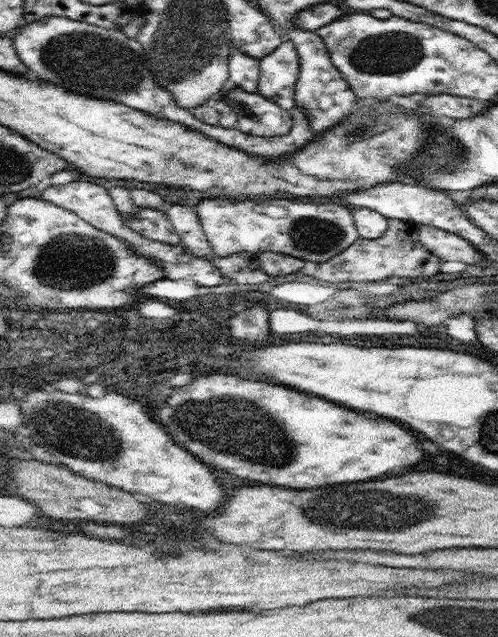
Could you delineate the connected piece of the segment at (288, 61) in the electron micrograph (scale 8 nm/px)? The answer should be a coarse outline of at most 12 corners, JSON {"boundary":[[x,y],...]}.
{"boundary":[[291,40],[260,59],[258,93],[295,108],[300,60]]}

